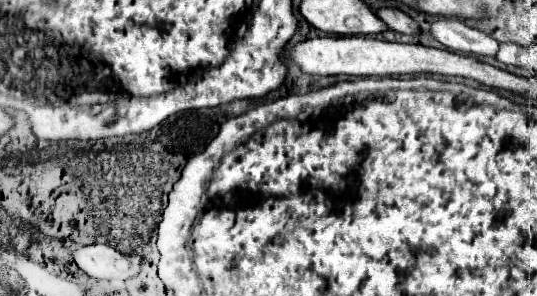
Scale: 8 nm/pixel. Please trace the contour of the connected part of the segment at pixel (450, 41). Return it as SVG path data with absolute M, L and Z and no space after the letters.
M438 19L430 25L430 33L450 51L468 55L496 55L498 41L490 35L468 27L462 19Z

